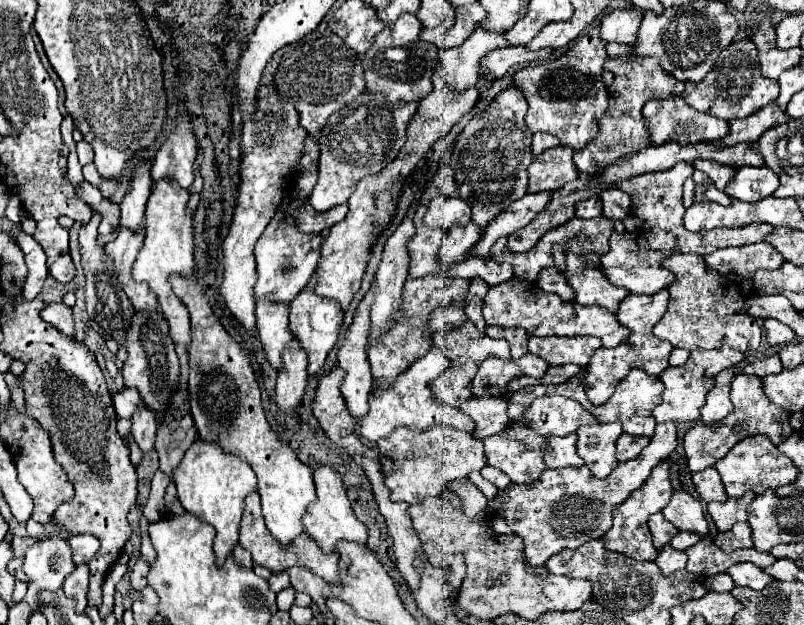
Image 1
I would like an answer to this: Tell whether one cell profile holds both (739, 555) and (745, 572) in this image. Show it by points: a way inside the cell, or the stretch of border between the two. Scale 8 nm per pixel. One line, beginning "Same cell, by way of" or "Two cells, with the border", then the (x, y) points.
Two cells, with the border (726, 572), (730, 567), (733, 567), (734, 565), (743, 562), (752, 562), (754, 565), (757, 565), (760, 569), (764, 570)

